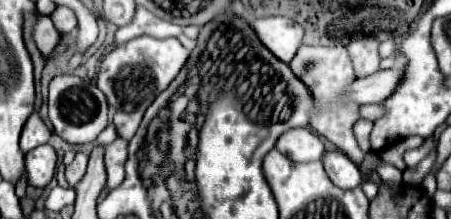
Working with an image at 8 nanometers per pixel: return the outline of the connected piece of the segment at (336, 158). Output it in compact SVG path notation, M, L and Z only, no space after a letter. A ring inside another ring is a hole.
M327 151L323 157L323 165L325 165L329 179L333 179L337 187L349 191L349 189L357 189L363 185L359 167L347 155L339 151Z

